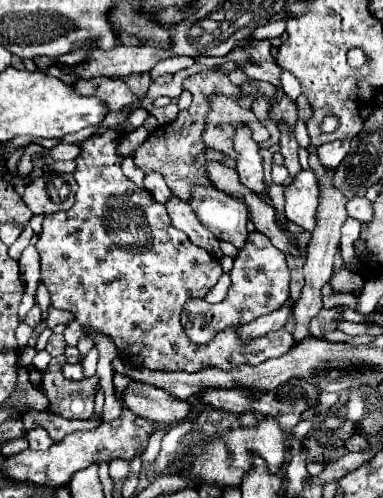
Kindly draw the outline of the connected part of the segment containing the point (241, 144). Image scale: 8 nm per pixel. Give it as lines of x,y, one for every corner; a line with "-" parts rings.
238,124
234,128
234,150
236,150
236,172
240,182
258,196
268,196
264,166
260,156
260,144
252,140
252,128
248,124

